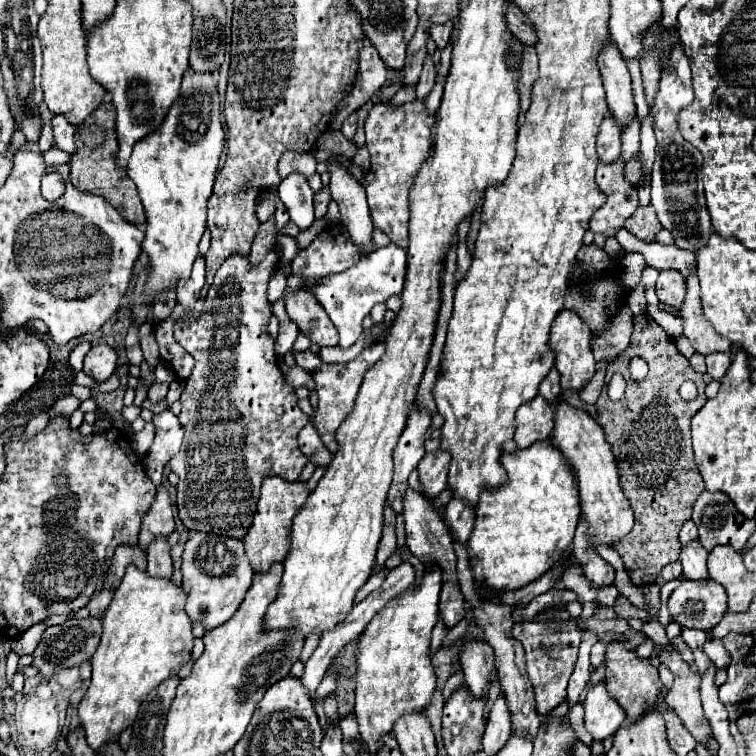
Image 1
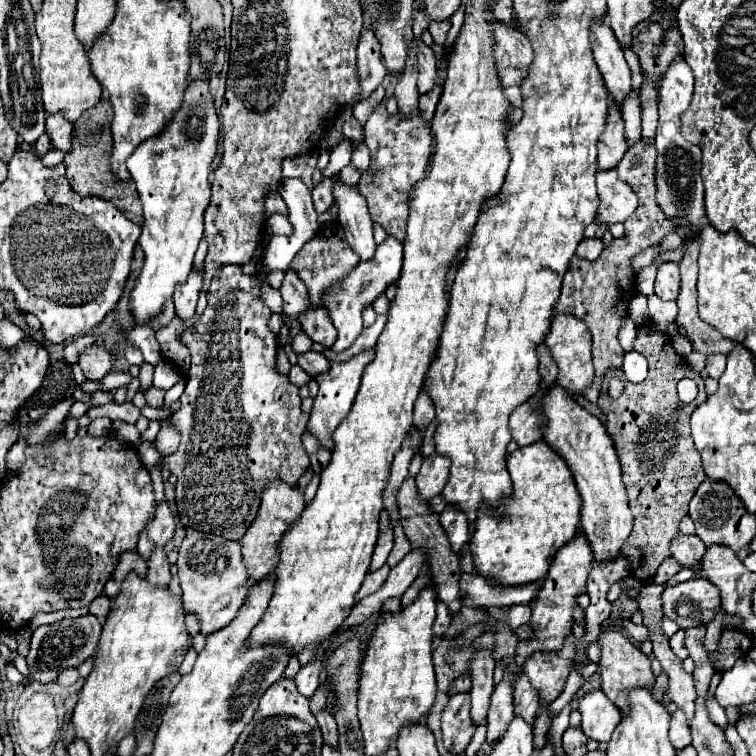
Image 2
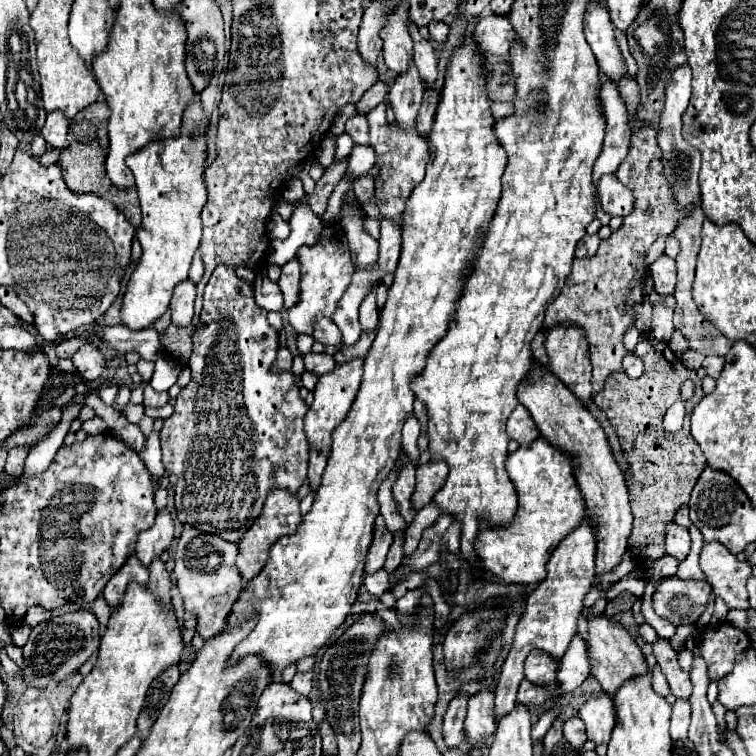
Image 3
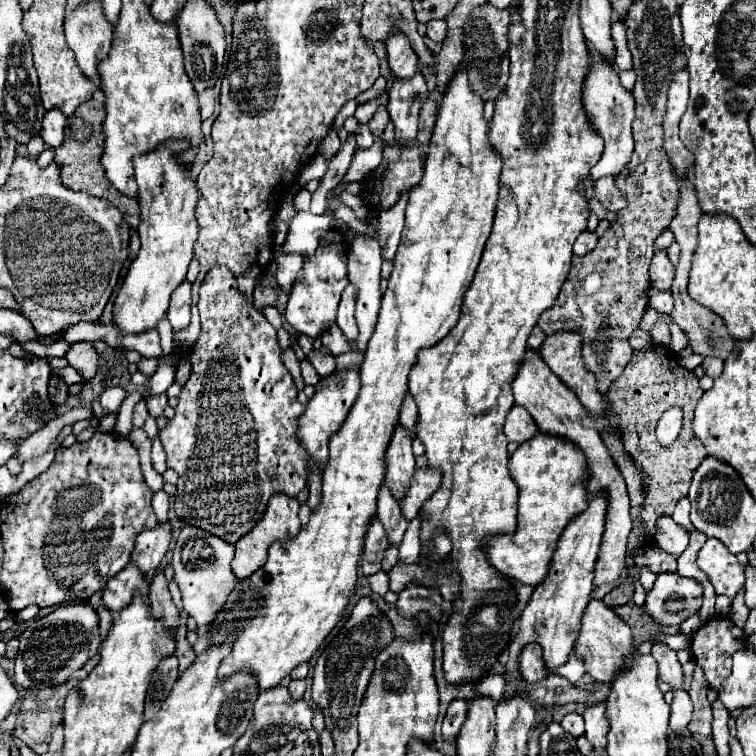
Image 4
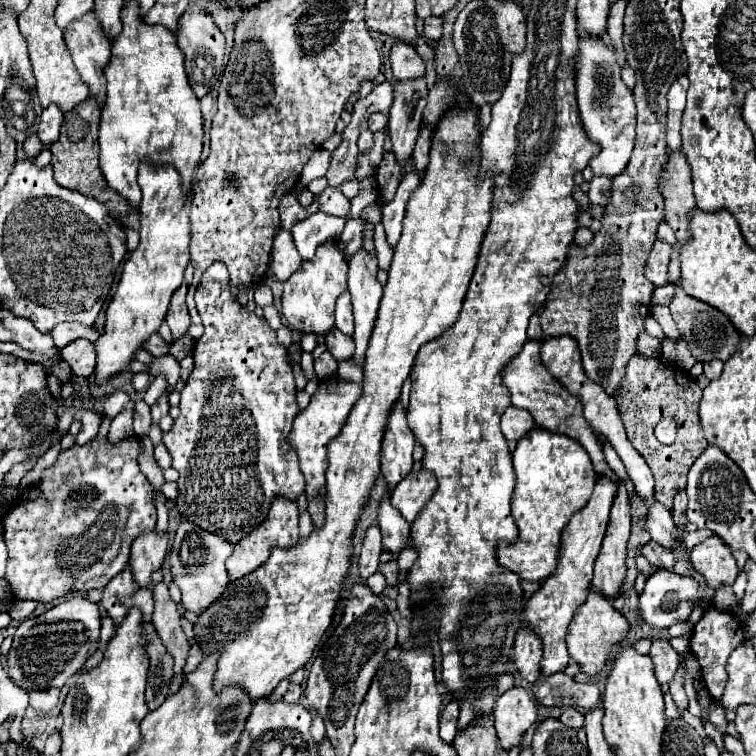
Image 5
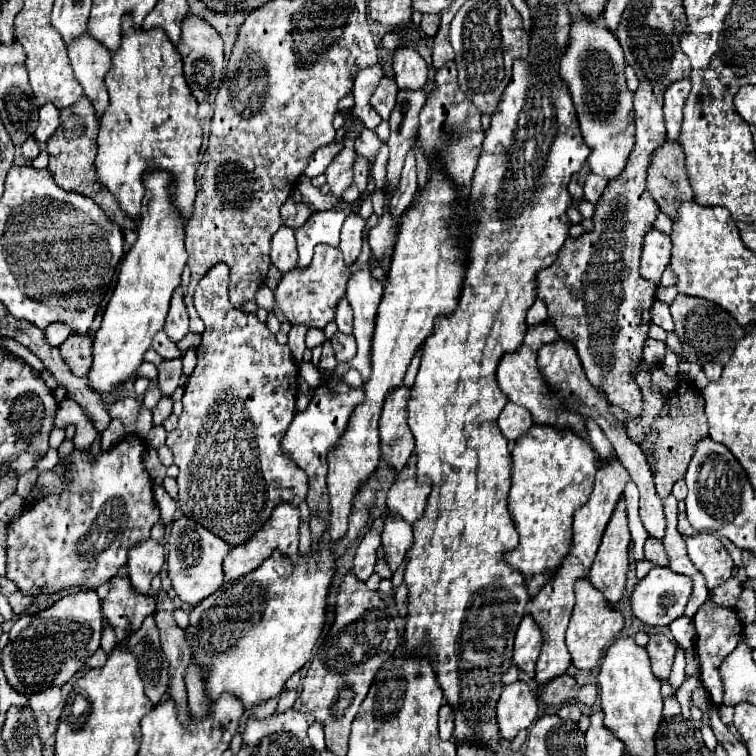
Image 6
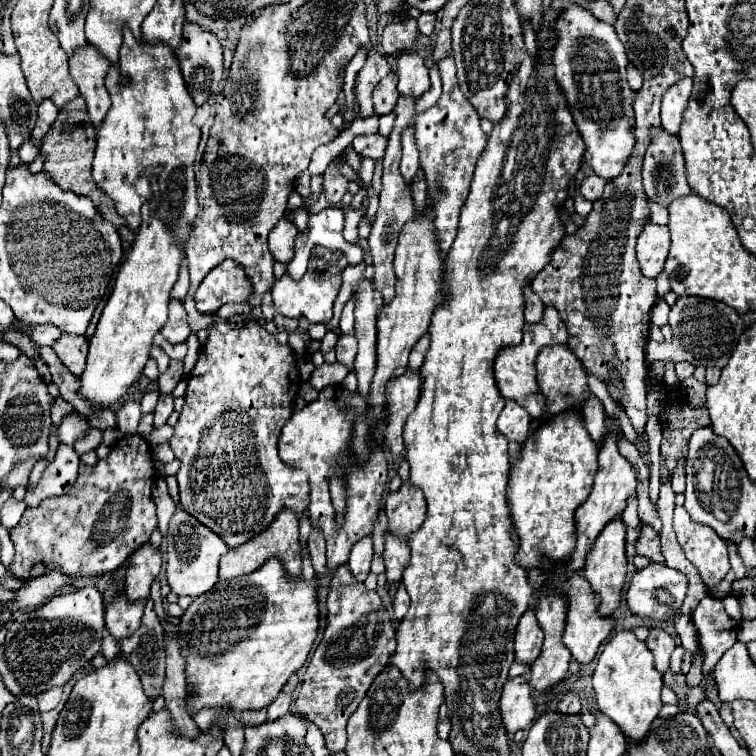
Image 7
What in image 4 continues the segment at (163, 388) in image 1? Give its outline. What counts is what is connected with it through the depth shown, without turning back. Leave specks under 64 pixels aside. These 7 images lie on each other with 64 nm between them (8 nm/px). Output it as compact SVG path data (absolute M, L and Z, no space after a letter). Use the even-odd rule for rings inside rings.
M144 394L144 400L148 404L148 412L152 418L158 418L164 414L166 406L168 406L168 396L166 394L158 394L158 396L152 396L152 394Z

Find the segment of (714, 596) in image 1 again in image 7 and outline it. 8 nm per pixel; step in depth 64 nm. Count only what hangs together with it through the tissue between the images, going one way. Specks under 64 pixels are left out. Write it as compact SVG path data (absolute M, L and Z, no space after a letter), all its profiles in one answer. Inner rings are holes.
M650 562L646 568L634 572L626 590L626 602L634 614L660 620L682 606L686 586L688 578L682 572Z

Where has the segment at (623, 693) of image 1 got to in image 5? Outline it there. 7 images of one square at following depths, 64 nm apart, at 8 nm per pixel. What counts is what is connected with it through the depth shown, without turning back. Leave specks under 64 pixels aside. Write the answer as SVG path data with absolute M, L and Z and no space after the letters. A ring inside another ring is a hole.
M588 588L586 600L576 610L576 614L570 622L568 634L566 634L568 654L580 666L582 672L586 672L588 676L596 676L604 668L606 660L612 658L614 646L626 638L626 632L628 632L628 620L624 618L624 614L618 612L616 608L612 608L612 604L606 596Z

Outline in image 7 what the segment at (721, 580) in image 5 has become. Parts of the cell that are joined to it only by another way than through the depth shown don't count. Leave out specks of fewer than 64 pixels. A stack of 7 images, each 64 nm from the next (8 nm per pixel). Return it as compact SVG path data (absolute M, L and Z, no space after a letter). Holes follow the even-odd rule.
M682 506L674 510L674 532L686 558L698 568L704 584L708 588L718 584L730 570L726 542L710 526L690 520Z

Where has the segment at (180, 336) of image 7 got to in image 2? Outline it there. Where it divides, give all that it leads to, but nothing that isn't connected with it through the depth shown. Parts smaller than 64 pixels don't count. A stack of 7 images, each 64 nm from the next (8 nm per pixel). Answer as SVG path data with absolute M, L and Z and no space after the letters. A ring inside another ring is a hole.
M192 272L184 284L176 286L172 296L176 306L176 318L190 320L194 316L200 288L202 288L202 274L196 274L196 272Z

